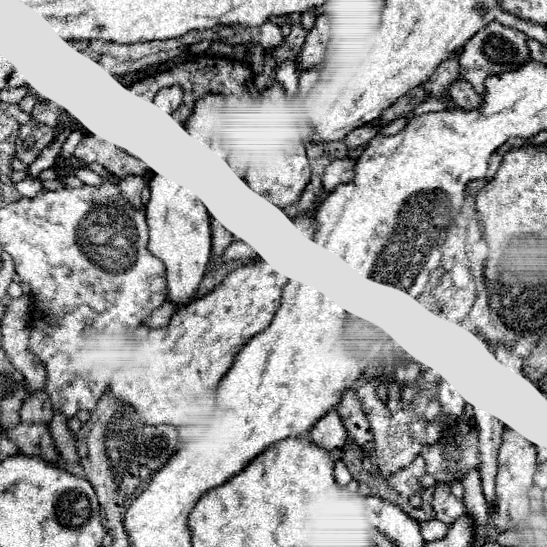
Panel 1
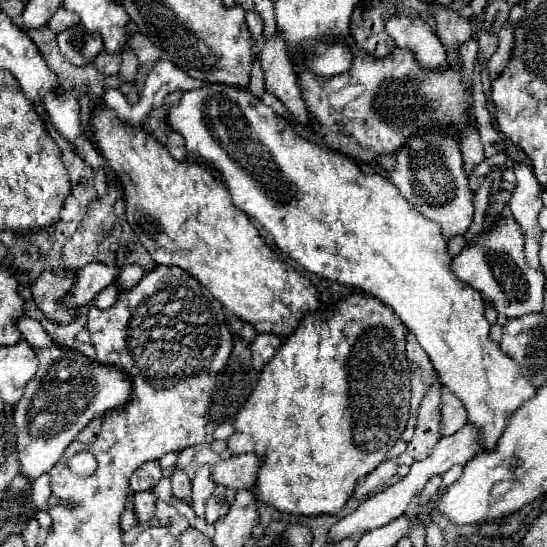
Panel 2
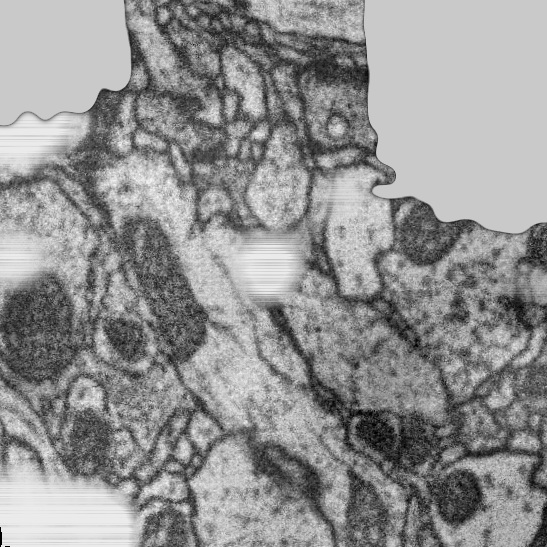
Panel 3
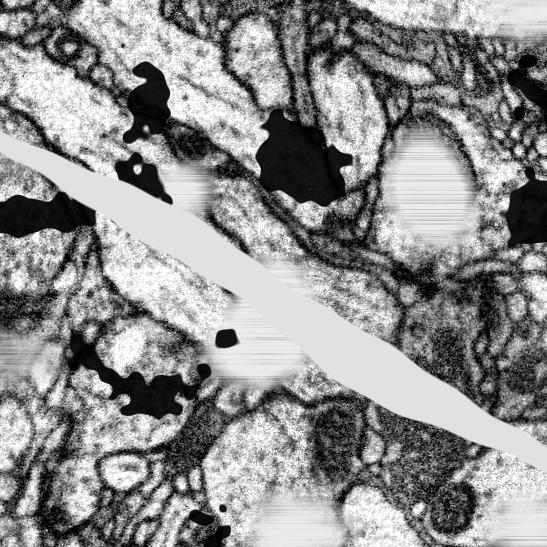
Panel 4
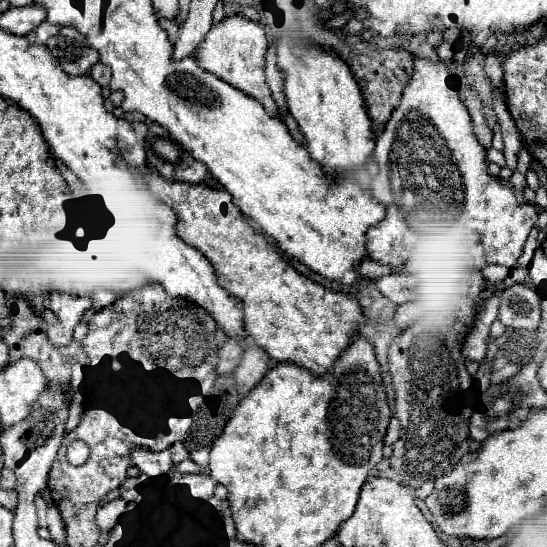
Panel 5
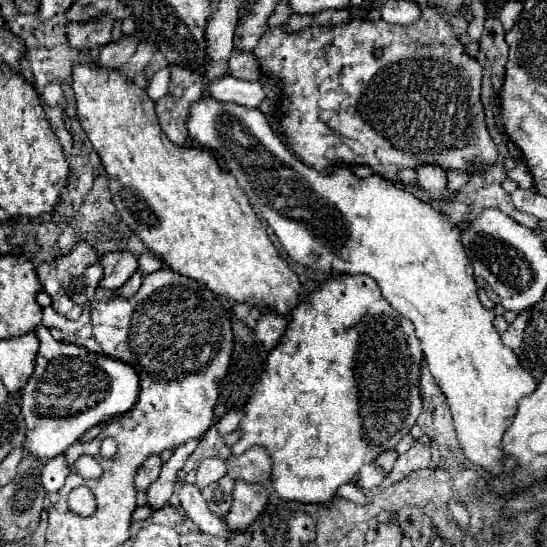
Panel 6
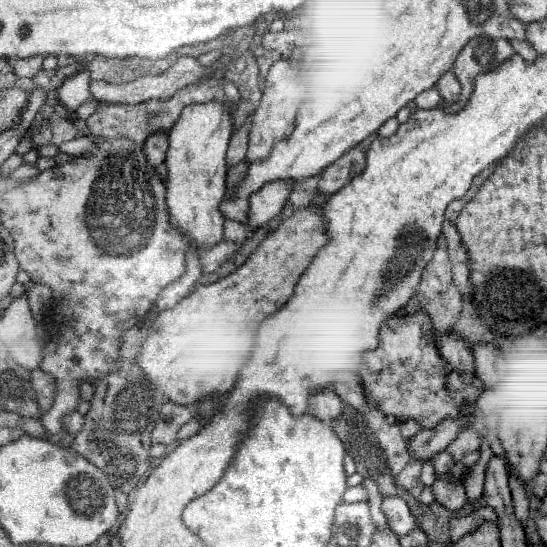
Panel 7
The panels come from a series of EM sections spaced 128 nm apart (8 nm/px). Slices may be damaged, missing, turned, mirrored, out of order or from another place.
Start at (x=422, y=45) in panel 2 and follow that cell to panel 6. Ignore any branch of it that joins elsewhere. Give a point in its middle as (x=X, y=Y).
(x=398, y=10)

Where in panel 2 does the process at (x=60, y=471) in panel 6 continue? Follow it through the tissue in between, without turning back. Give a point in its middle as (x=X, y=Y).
(x=41, y=488)

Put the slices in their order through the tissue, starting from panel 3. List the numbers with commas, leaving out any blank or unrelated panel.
3, 1, 7, 4, 5, 2, 6

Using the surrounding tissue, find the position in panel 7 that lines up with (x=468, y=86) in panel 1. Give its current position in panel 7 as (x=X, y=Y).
(x=462, y=95)

